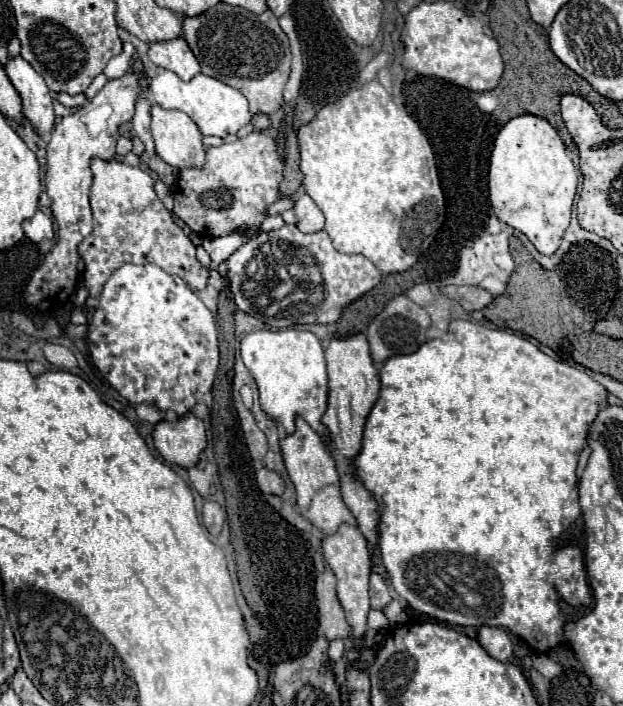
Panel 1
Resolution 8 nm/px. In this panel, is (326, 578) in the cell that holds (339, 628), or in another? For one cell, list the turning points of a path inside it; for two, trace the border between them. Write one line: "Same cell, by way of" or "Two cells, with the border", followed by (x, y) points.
Same cell, by way of (325, 604)

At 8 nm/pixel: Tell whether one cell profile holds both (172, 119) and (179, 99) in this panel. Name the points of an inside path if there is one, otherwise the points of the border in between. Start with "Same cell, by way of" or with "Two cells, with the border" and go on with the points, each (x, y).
Two cells, with the border (152, 101), (157, 102), (161, 107), (178, 109), (189, 115), (199, 126), (199, 131), (204, 136)

